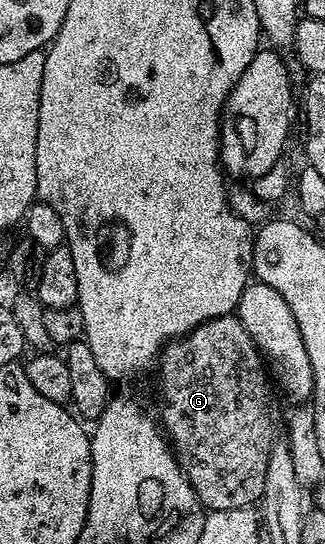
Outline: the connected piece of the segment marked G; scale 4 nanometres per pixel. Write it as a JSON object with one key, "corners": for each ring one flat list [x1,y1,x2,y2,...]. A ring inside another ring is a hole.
{"corners":[[226,314,194,326,182,338,176,338,162,347,157,359,158,370,159,398,163,407,157,418,179,467,185,472,202,506,212,511,258,503,265,488,268,456,277,435,275,410,271,407,273,382,263,355,255,347,249,332,245,332,245,324,241,324,235,314]]}

